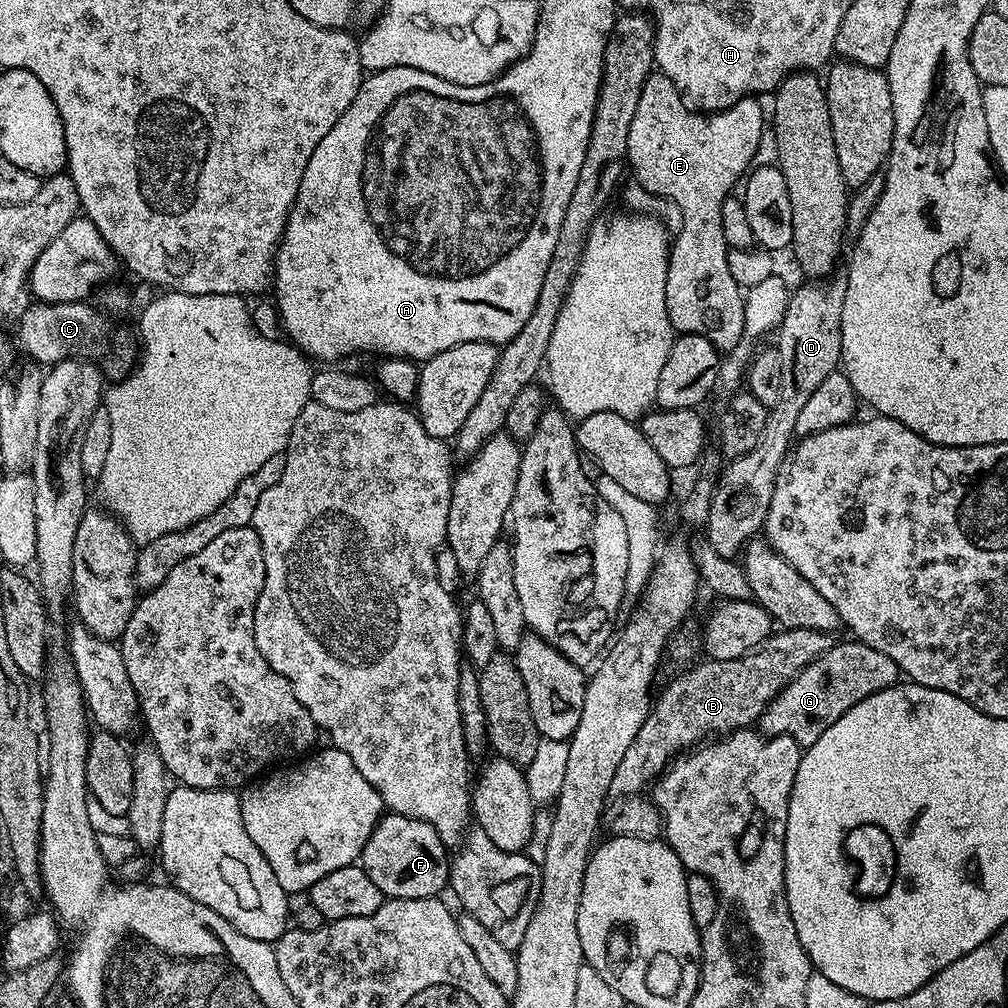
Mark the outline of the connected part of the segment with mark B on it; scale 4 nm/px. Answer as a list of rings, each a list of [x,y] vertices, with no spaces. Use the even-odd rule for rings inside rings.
[[[785,628],[773,631],[761,647],[742,658],[704,658],[701,664],[676,677],[660,697],[655,697],[642,730],[630,742],[630,750],[622,754],[622,762],[614,770],[614,782],[610,782],[611,795],[627,798],[643,793],[643,788],[645,791],[660,777],[675,757],[703,745],[709,738],[755,725],[772,699],[810,662],[830,651],[833,643],[831,632]]]

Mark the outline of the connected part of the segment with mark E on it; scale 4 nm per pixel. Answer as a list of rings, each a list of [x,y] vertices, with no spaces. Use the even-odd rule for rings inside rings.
[[[662,74],[649,76],[644,83],[642,98],[638,98],[638,110],[634,110],[634,122],[630,122],[627,167],[634,179],[654,195],[673,199],[682,210],[682,228],[675,233],[668,254],[668,273],[664,291],[664,315],[680,334],[705,336],[705,338],[728,354],[745,339],[744,313],[745,293],[730,275],[728,243],[722,234],[722,202],[733,195],[732,187],[741,183],[742,177],[753,167],[752,159],[766,136],[766,112],[755,95],[744,96],[733,108],[721,112],[693,112],[682,102],[674,82]]]

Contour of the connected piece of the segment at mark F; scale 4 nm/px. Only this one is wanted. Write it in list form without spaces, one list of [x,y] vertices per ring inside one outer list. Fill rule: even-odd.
[[[394,811],[381,815],[359,858],[364,872],[386,898],[436,898],[449,887],[450,852],[434,826]]]

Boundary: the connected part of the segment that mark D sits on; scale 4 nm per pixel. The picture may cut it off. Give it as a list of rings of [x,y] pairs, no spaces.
[[[833,274],[819,282],[804,283],[808,284],[789,295],[786,314],[778,329],[780,389],[778,402],[768,409],[766,430],[750,454],[742,454],[737,460],[725,463],[724,473],[720,481],[715,481],[712,489],[710,514],[706,521],[706,542],[720,556],[739,557],[748,541],[763,529],[776,489],[776,472],[782,466],[790,441],[796,433],[798,414],[802,406],[806,406],[810,394],[822,386],[822,378],[841,367],[842,302],[846,302],[847,275]]]

